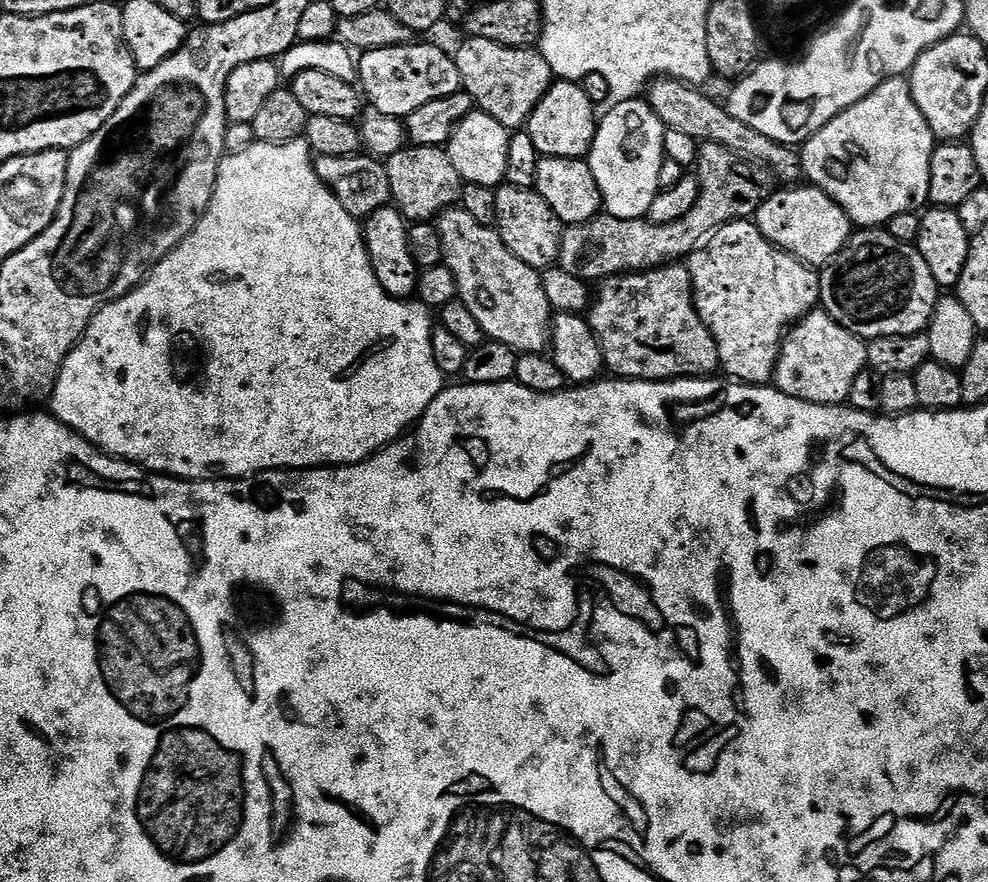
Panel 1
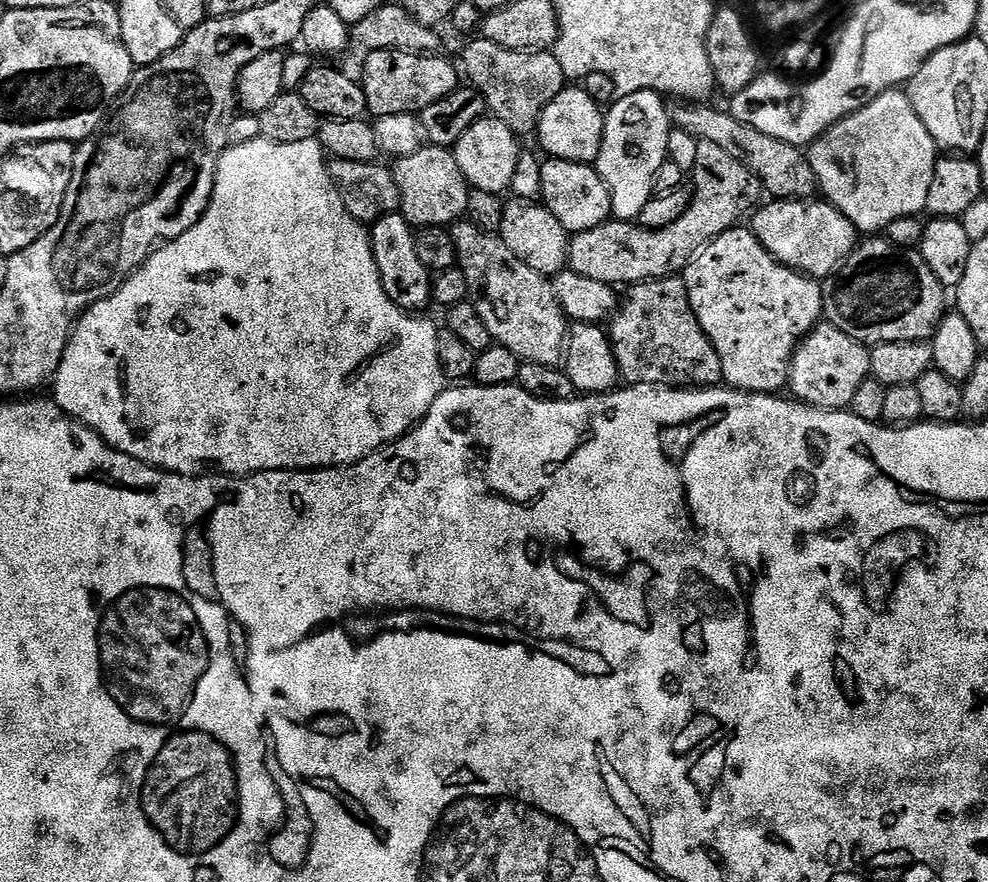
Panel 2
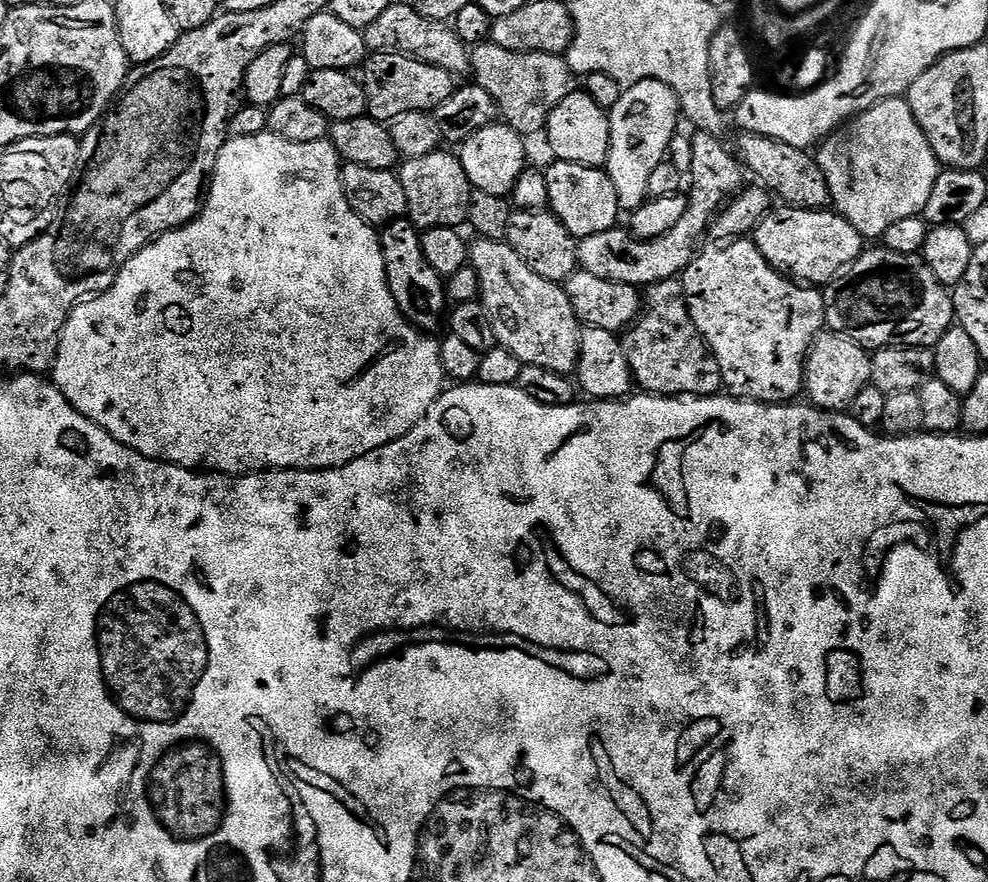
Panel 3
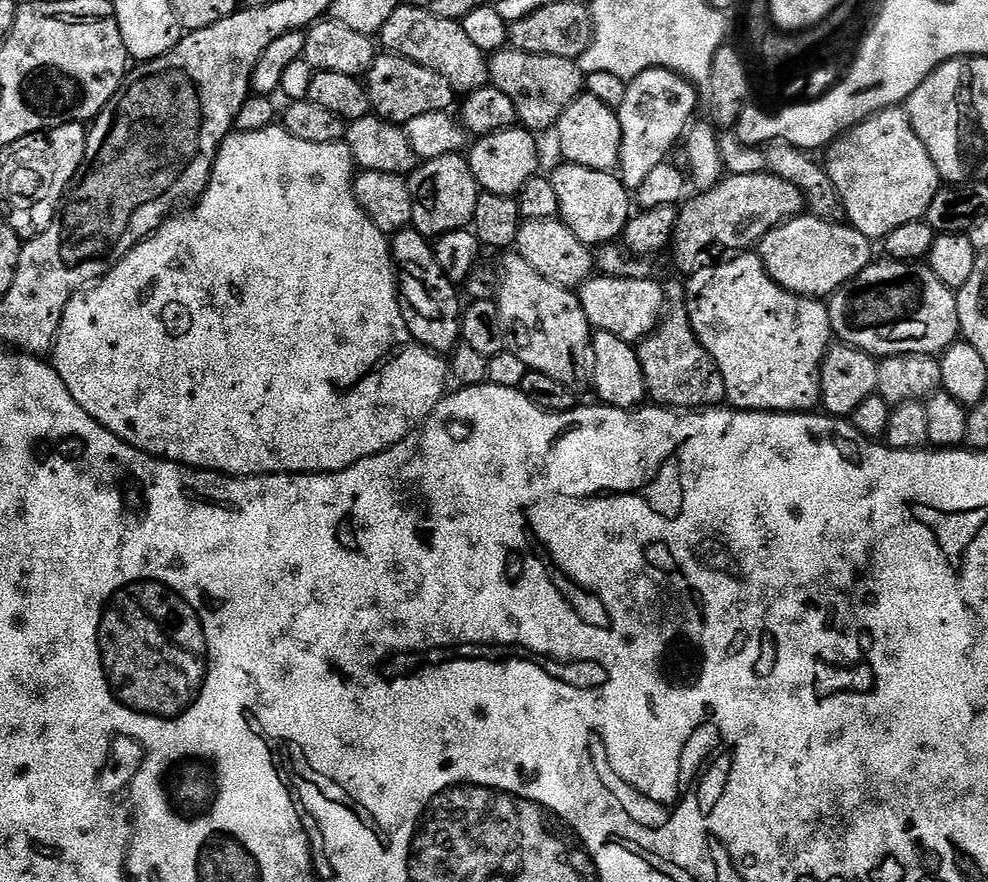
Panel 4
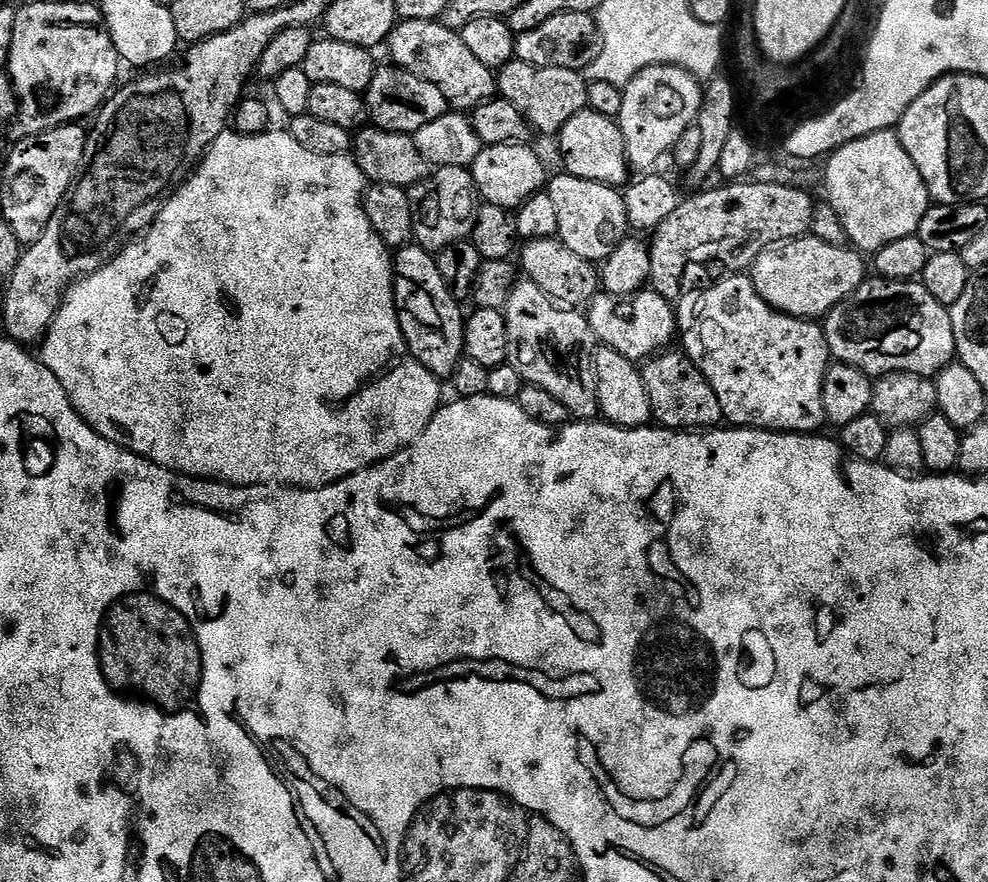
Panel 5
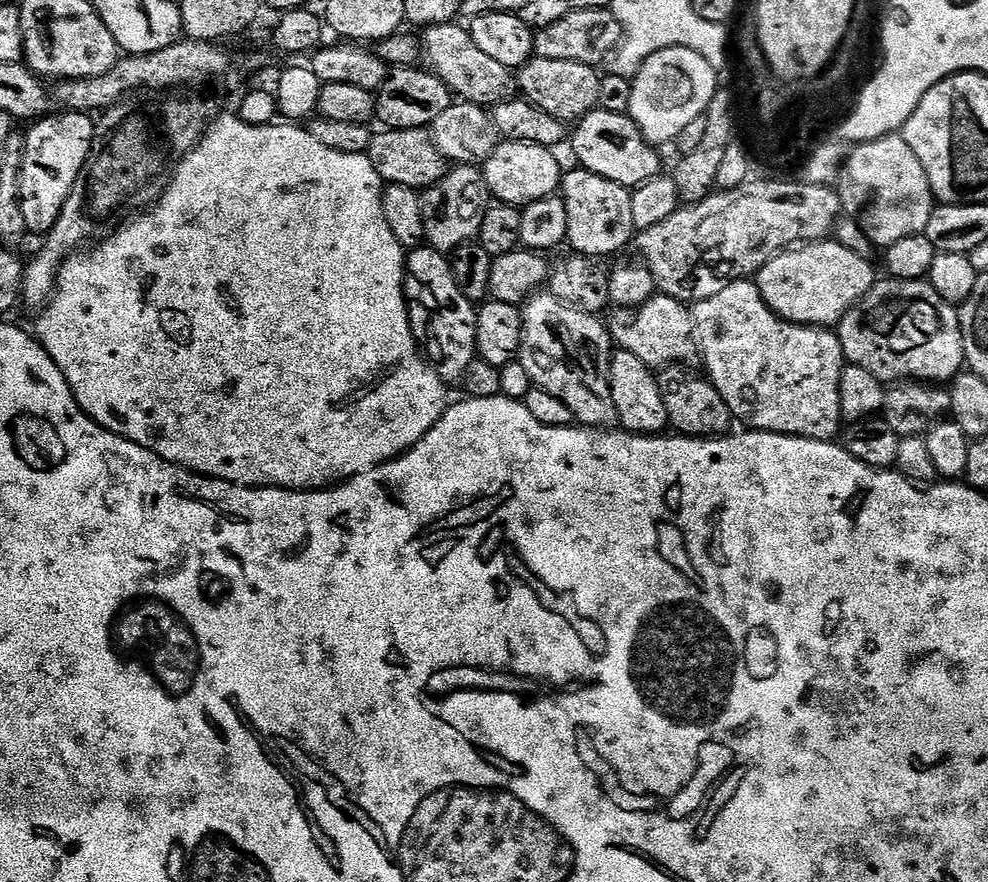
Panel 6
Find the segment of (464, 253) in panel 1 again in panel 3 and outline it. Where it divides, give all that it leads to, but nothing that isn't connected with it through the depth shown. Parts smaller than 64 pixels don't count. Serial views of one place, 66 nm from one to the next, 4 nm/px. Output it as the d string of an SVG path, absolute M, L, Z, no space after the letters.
M477 239L470 248L470 264L476 269L482 303L490 314L496 344L510 350L525 364L572 374L580 357L582 325L561 285L534 274L506 242Z

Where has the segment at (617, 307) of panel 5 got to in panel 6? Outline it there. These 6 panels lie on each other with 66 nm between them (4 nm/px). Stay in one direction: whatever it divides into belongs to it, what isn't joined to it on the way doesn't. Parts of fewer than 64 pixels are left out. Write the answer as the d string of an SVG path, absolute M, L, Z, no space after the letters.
M655 294L635 310L616 308L612 317L607 317L606 327L612 343L617 349L642 358L649 368L659 370L669 366L680 366L698 352L694 339L694 316L689 305L672 296Z

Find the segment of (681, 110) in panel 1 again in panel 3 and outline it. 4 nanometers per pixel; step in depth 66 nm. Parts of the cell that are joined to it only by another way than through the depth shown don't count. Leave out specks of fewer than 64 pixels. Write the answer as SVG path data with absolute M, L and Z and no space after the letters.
M741 131L740 141L735 151L749 173L757 176L759 183L773 197L781 196L783 203L800 209L818 209L823 211L829 207L831 196L826 176L815 157L803 148L795 148L781 140L775 140L762 134Z

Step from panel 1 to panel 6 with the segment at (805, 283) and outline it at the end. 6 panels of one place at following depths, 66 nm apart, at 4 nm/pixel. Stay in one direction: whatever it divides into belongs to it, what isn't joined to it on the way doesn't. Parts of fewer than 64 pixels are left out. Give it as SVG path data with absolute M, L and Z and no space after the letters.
M736 278L720 287L724 288L718 289L712 297L709 295L695 305L697 308L694 308L694 336L698 341L699 355L701 357L704 355L704 364L708 367L707 379L716 387L718 394L722 394L726 406L730 406L733 417L739 423L740 420L744 423L741 425L747 426L752 430L781 432L784 436L806 436L810 440L835 441L837 439L836 435L840 432L840 424L842 425L842 417L840 415L840 379L846 367L844 351L842 350L842 342L840 341L839 335L824 326L792 324L788 320L780 319L769 308L766 301L761 298L759 288L756 287L751 279Z

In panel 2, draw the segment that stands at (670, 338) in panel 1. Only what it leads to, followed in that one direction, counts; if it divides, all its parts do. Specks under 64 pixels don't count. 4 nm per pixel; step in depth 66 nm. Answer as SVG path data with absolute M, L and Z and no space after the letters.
M680 276L631 285L618 311L607 325L621 381L625 385L650 384L661 388L714 388L723 381L722 358L702 330L688 301Z

